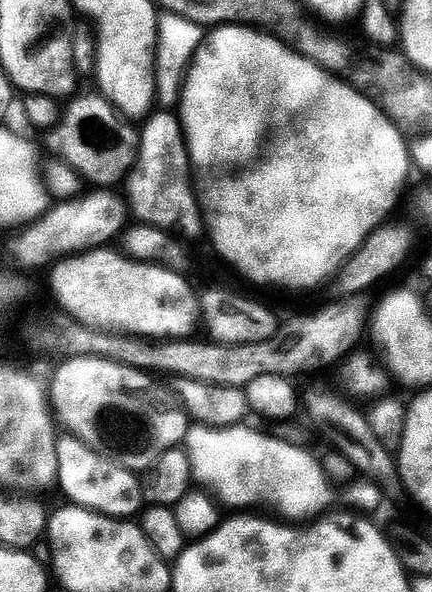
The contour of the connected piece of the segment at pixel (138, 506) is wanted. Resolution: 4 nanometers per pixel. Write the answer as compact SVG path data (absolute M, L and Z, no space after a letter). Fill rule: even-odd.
M66 439L58 441L58 491L63 491L71 499L68 501L77 508L88 508L91 512L112 516L115 520L131 520L138 517L145 507L140 477L122 466L112 466L99 453L85 447L79 440Z

